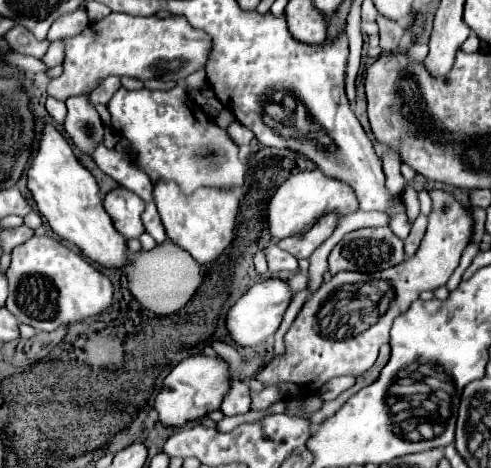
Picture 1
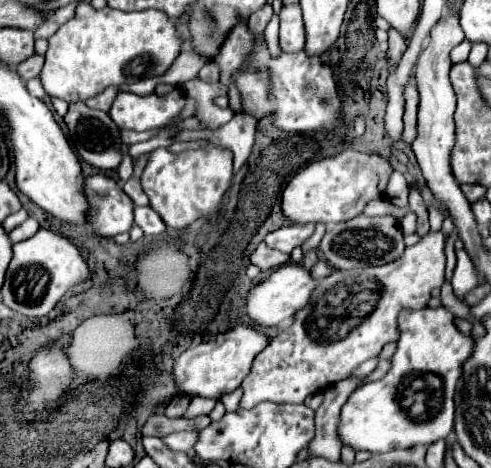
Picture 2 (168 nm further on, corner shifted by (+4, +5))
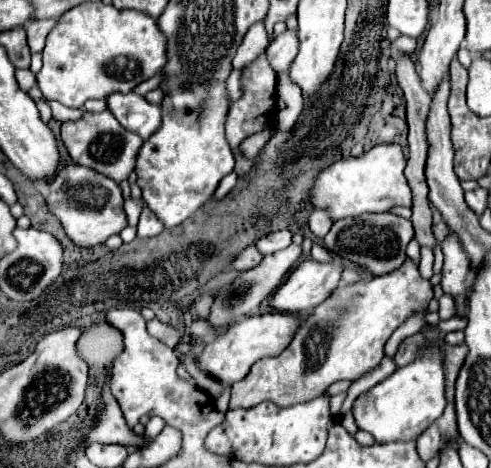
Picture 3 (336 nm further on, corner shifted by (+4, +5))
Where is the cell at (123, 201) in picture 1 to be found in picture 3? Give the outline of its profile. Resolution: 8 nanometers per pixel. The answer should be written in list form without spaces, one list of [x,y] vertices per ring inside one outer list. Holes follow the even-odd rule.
[[[64,167],[58,171],[58,177],[50,183],[48,187],[48,197],[46,197],[48,209],[60,219],[64,225],[68,237],[80,245],[80,247],[94,247],[104,243],[110,235],[120,233],[126,225],[126,213],[122,209],[122,191],[120,185],[94,169],[88,167]],[[86,197],[96,197],[90,205],[86,205]]]

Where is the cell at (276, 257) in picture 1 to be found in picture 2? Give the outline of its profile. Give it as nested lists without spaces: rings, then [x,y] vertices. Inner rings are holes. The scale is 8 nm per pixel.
[[[260,243],[260,245],[256,247],[256,251],[250,255],[250,263],[256,265],[256,267],[260,267],[262,271],[282,267],[282,265],[286,265],[288,261],[290,261],[288,255],[270,249],[266,243]]]

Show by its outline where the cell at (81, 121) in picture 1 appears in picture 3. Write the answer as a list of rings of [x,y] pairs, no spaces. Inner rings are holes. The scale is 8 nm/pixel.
[[[108,109],[102,113],[88,113],[86,111],[78,121],[62,123],[62,141],[68,147],[70,157],[78,165],[90,167],[90,169],[114,179],[116,183],[128,179],[130,171],[136,165],[136,155],[144,143],[138,135],[130,133],[128,129],[122,129],[118,119]]]

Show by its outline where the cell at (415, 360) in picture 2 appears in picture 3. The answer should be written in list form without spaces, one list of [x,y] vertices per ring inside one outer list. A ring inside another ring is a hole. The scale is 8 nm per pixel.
[[[436,325],[422,327],[424,345],[418,347],[418,357],[406,367],[396,369],[386,381],[374,385],[374,389],[362,393],[358,401],[354,401],[352,415],[358,429],[370,433],[376,443],[390,441],[412,441],[418,439],[444,411],[446,393],[444,393],[444,351],[446,333],[438,331]]]

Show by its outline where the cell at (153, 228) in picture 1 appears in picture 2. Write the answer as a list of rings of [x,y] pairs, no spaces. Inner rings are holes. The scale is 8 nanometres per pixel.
[[[136,207],[134,209],[134,223],[144,231],[146,237],[154,237],[166,231],[162,217],[152,207]]]

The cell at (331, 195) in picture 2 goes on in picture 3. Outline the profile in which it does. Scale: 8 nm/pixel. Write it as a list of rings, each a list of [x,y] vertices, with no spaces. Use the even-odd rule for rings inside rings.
[[[396,143],[376,145],[360,157],[340,159],[314,177],[310,189],[312,209],[324,209],[332,221],[340,221],[346,217],[358,217],[362,213],[390,211],[394,205],[410,207],[412,195],[404,177],[404,167],[406,159],[402,155],[402,147]]]

